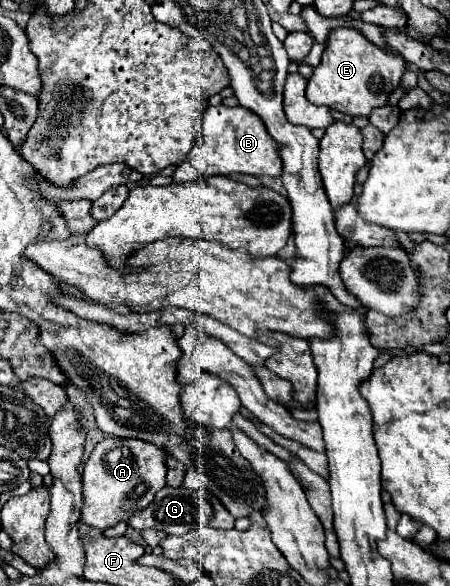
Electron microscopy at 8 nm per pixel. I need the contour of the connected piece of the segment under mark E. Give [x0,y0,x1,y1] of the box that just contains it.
[306,27,406,117]

